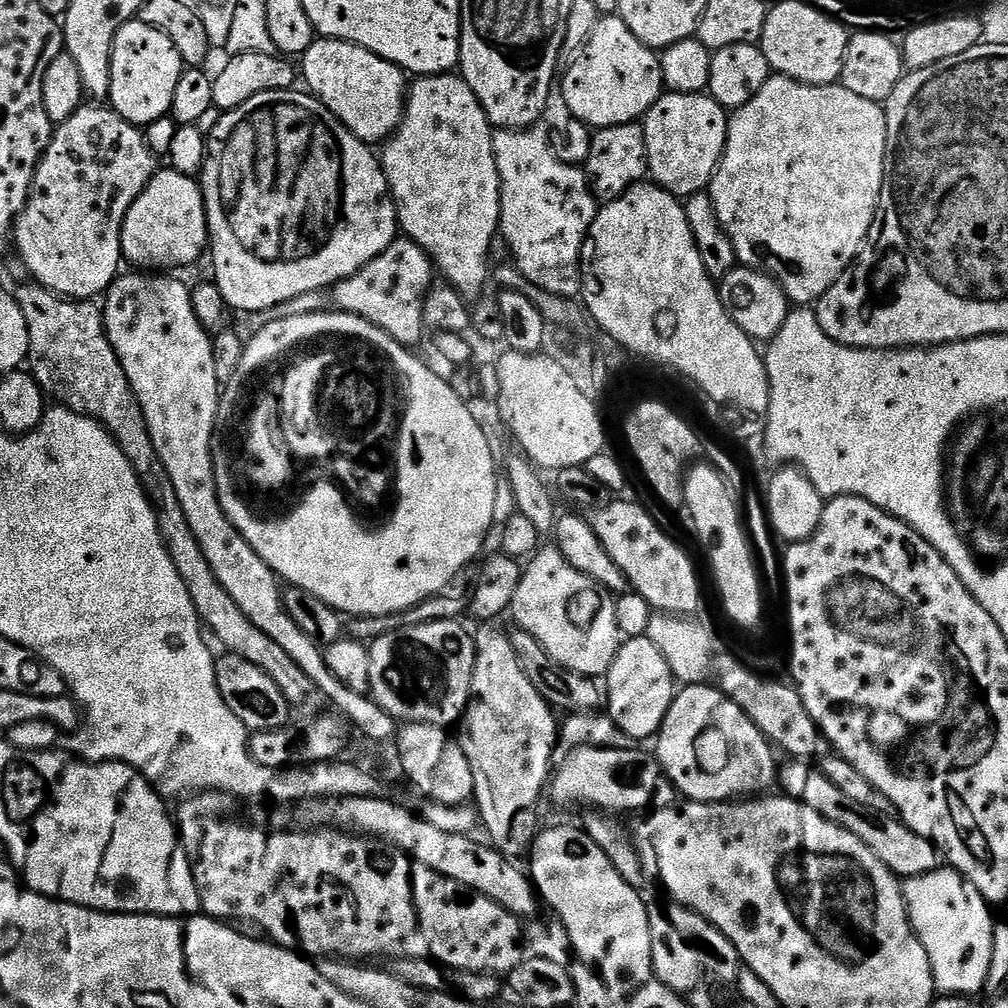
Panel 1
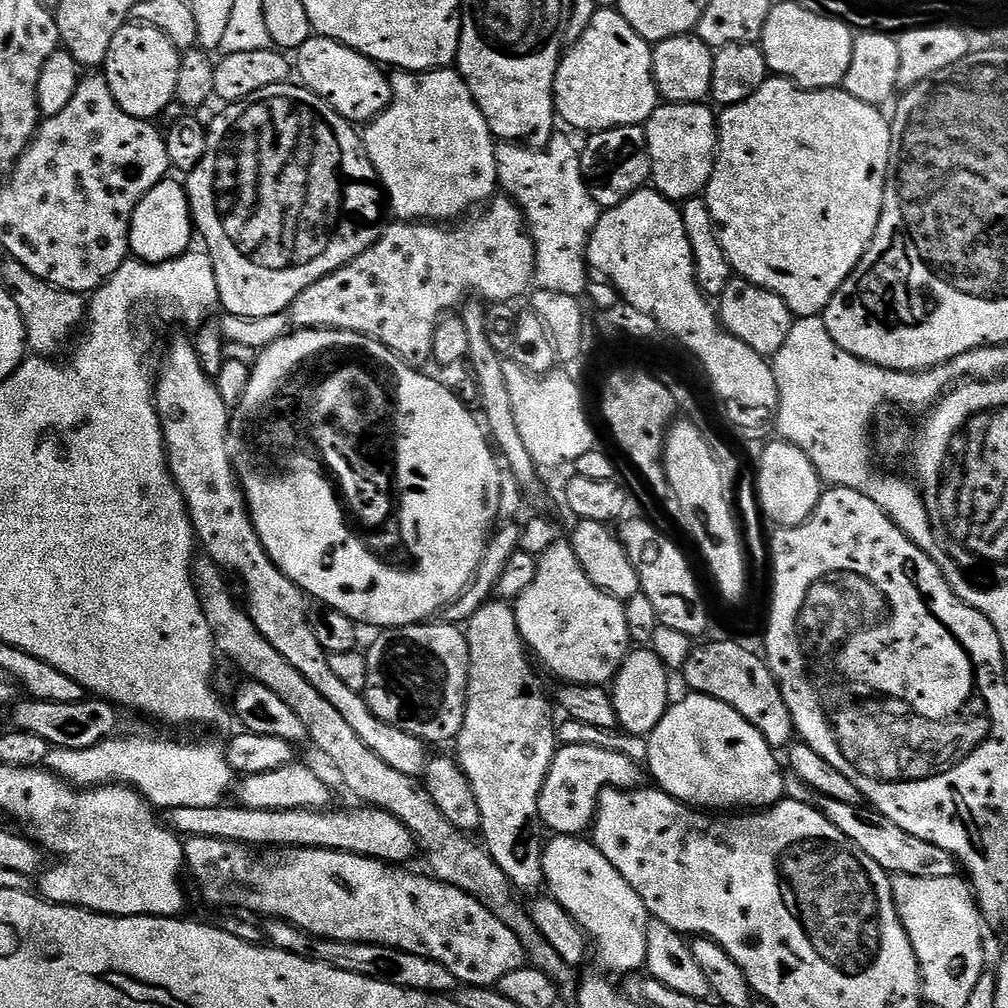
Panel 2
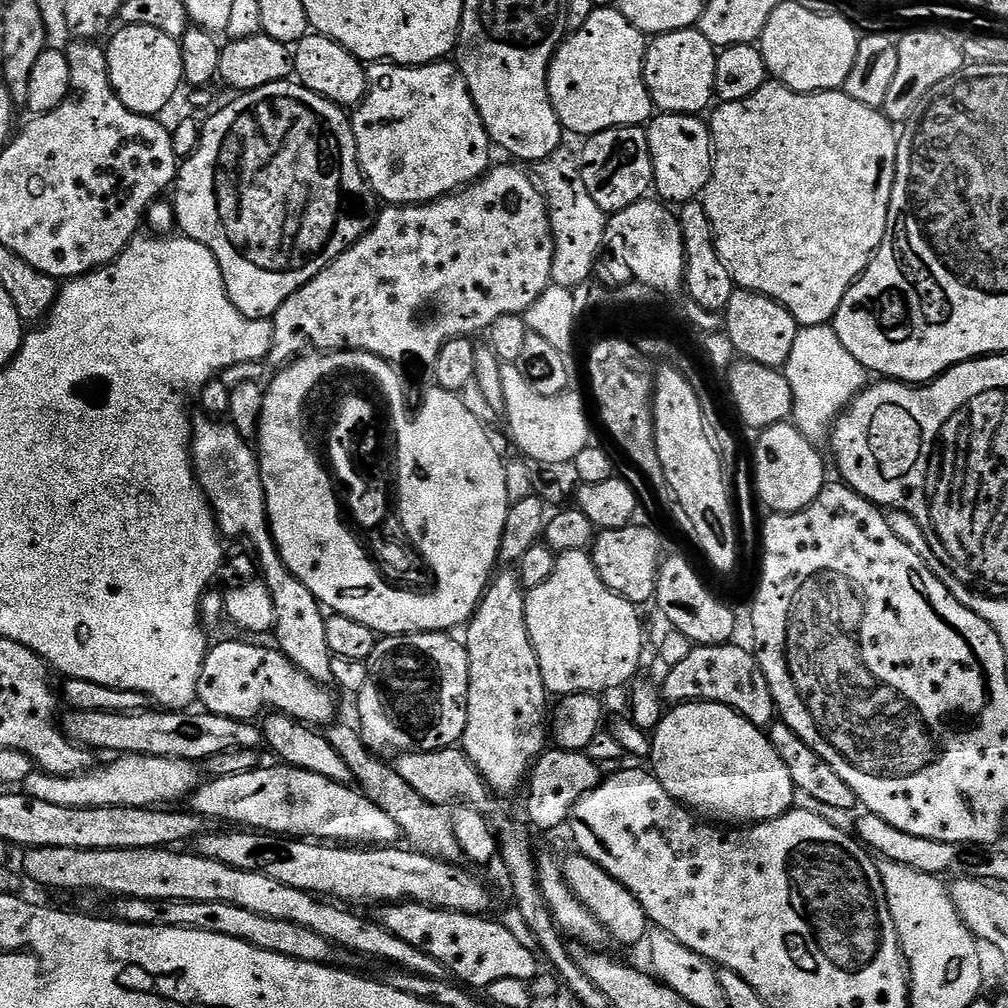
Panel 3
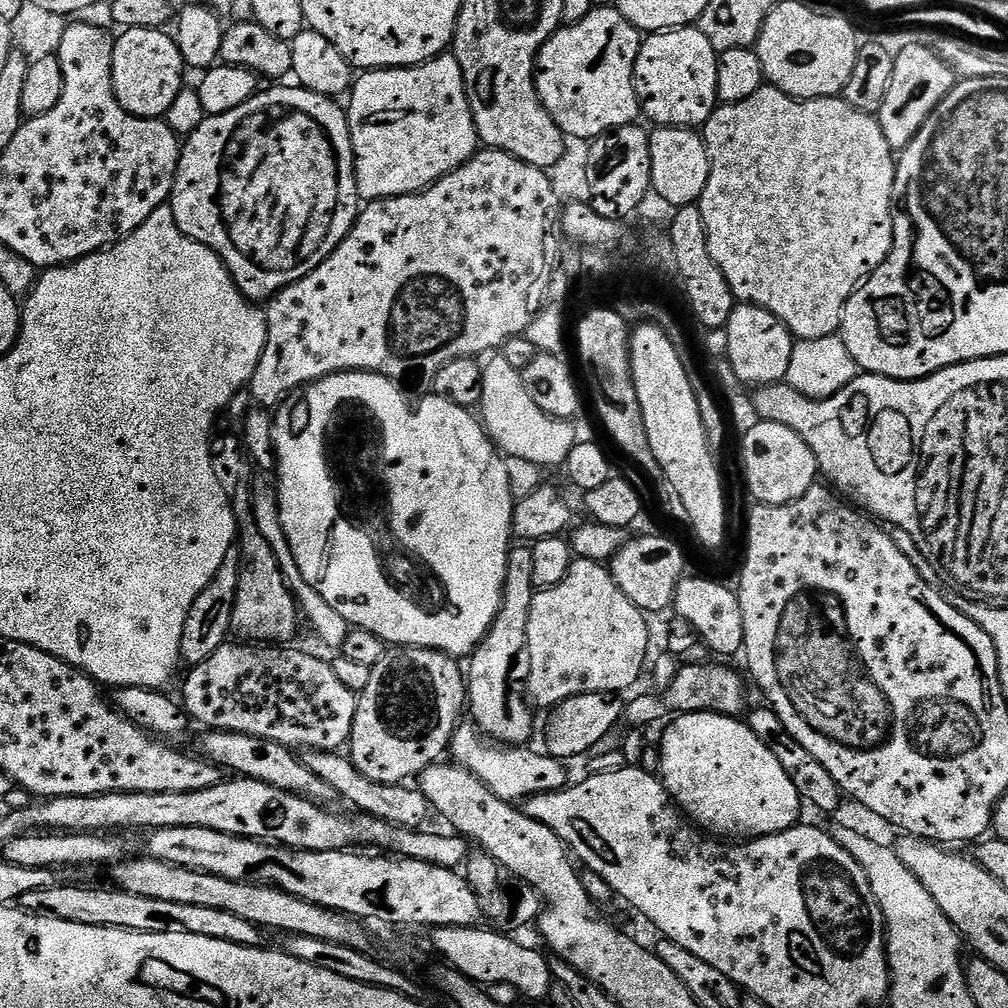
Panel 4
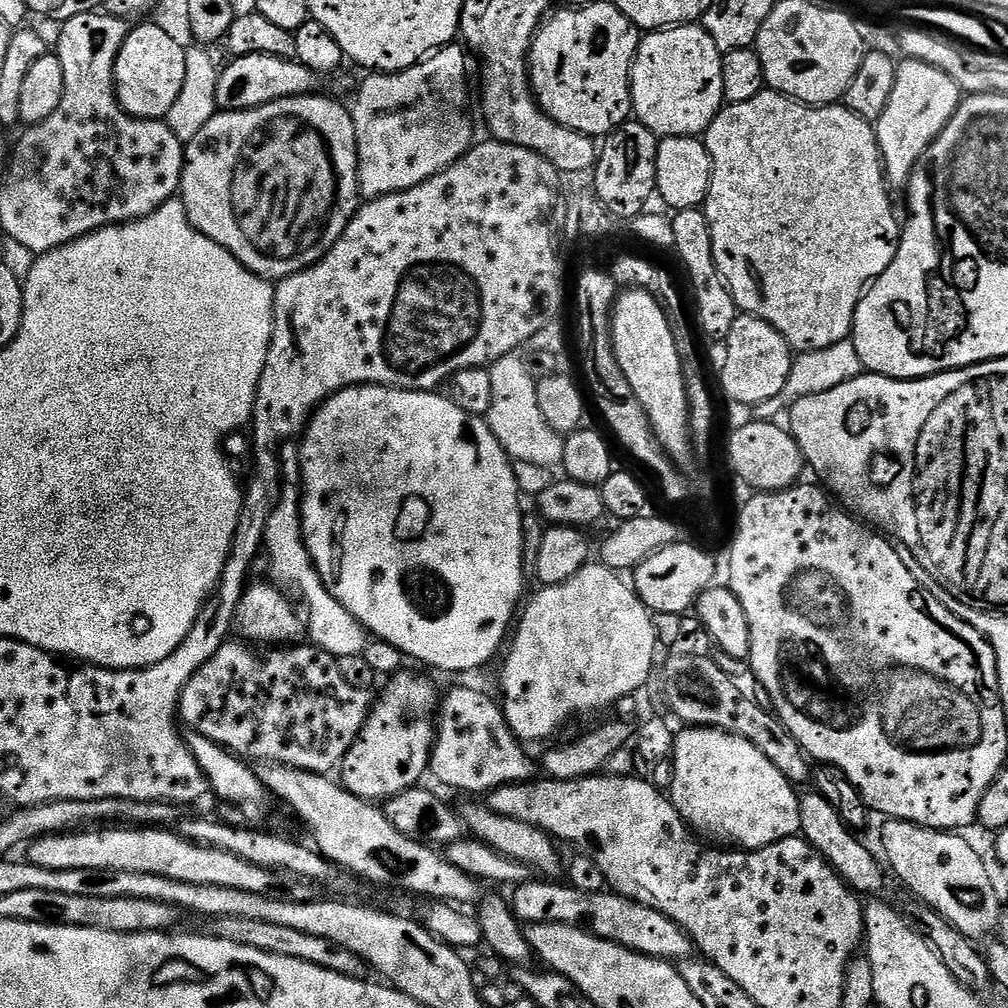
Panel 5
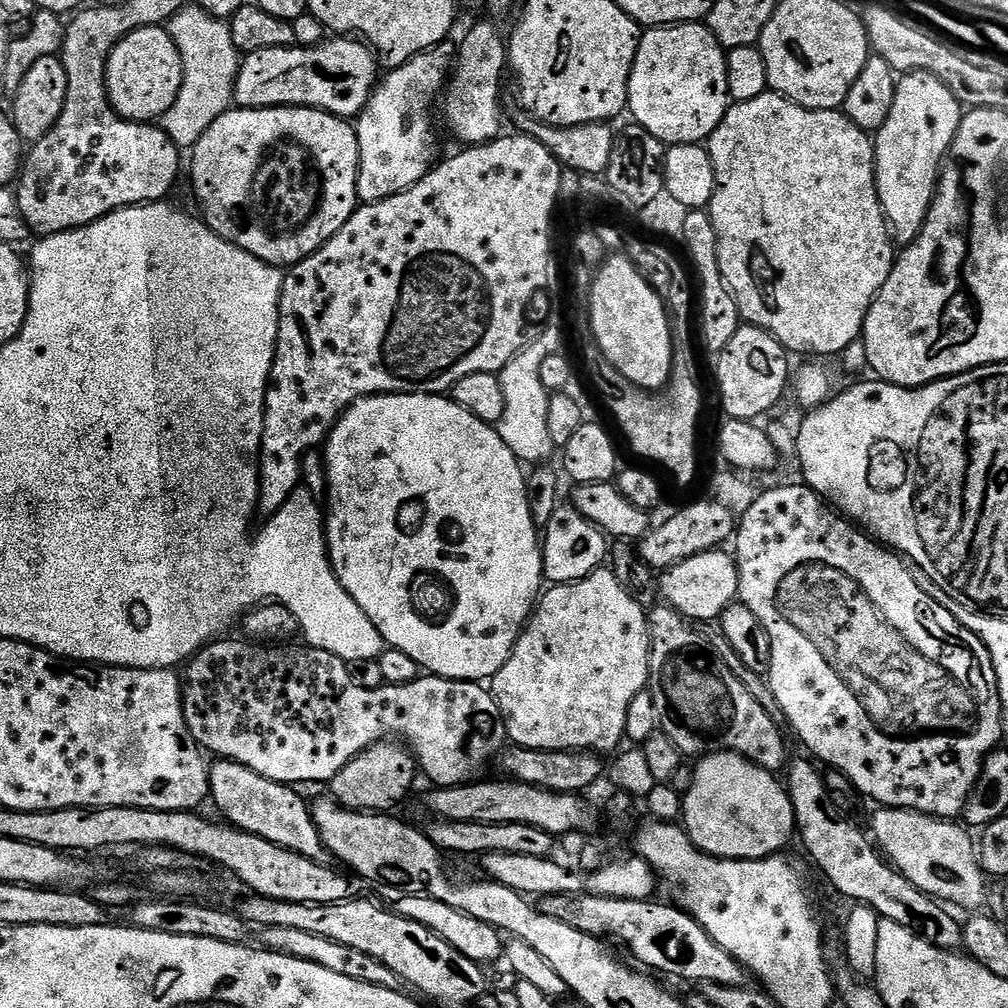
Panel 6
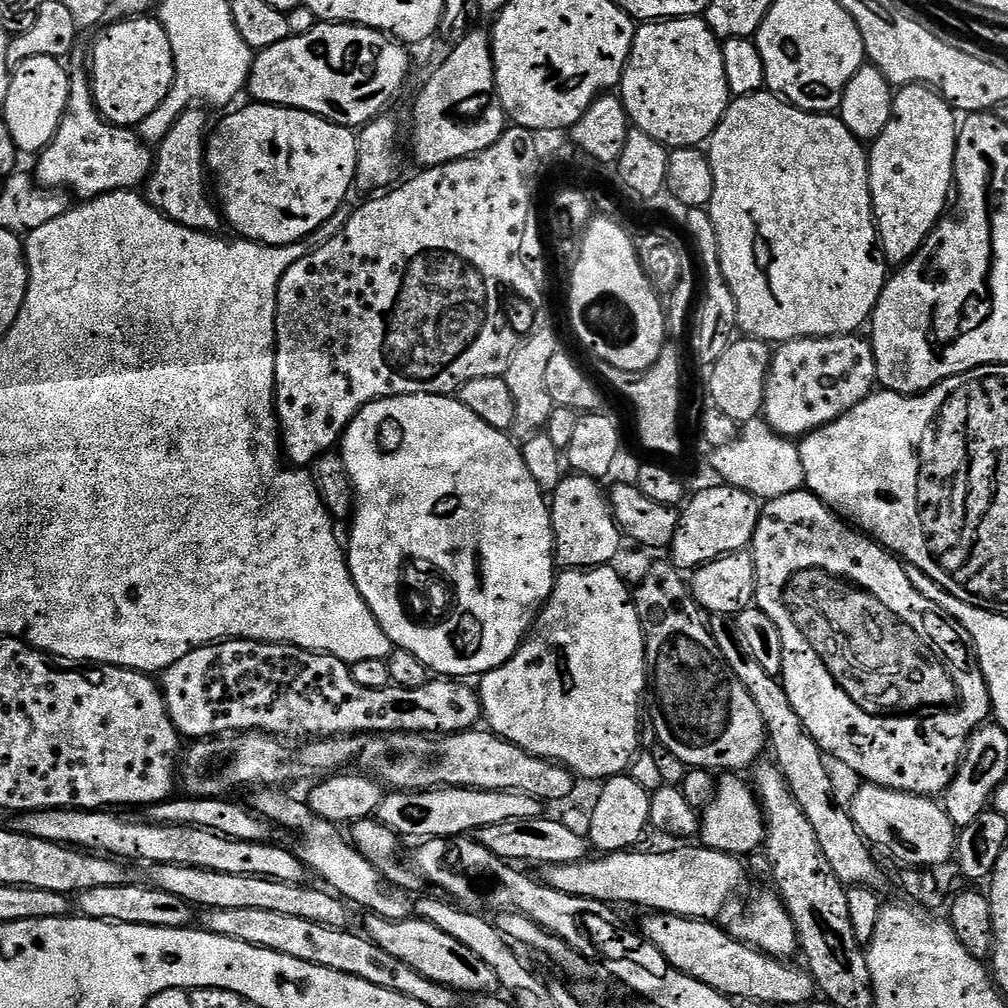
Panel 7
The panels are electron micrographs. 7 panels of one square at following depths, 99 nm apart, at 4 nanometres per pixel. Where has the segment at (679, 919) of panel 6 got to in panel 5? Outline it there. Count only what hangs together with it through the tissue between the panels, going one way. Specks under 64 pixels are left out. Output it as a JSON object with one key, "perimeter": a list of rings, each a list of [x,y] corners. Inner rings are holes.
{"perimeter":[[[534,878],[515,887],[512,897],[513,912],[522,924],[569,924],[572,928],[583,928],[594,936],[626,946],[655,960],[679,962],[693,955],[692,939],[681,930],[666,914],[650,906],[642,906],[637,900],[617,896],[611,890],[587,892],[560,882]]]}

